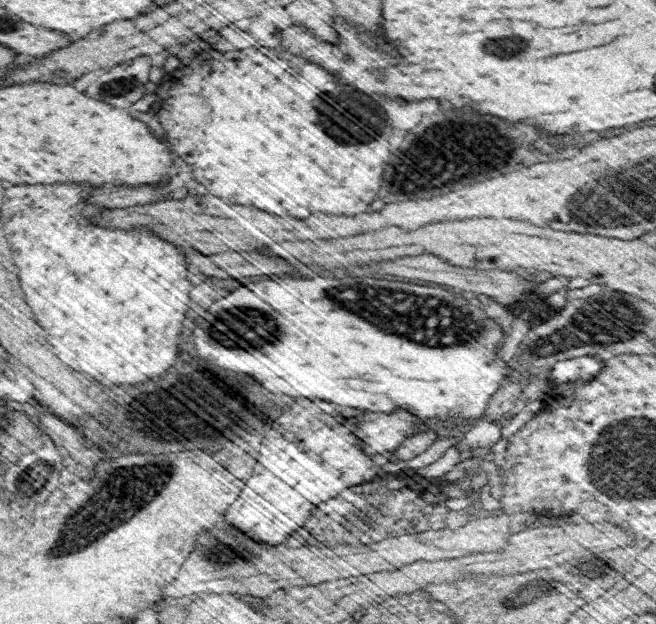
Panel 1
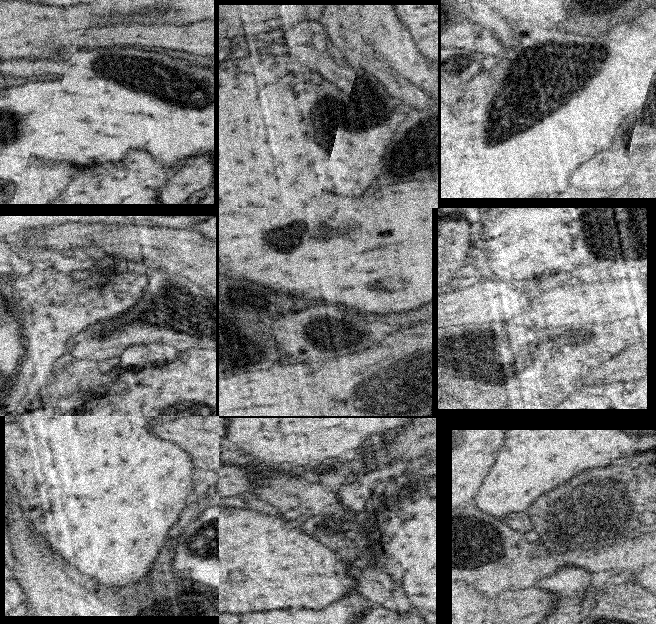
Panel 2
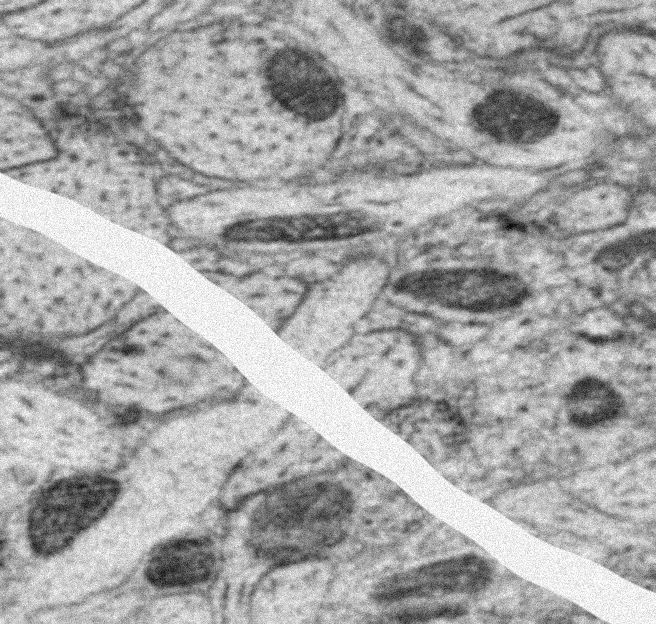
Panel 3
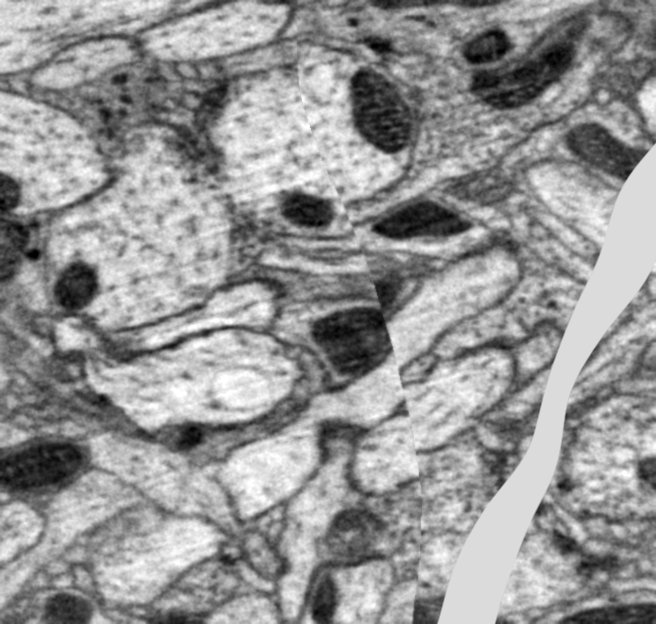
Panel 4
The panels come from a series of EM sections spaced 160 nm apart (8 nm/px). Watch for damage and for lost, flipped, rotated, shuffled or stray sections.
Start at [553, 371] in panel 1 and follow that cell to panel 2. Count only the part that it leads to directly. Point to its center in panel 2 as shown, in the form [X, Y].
[142, 355]

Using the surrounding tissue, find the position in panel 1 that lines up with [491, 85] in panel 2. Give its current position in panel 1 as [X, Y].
[55, 496]

